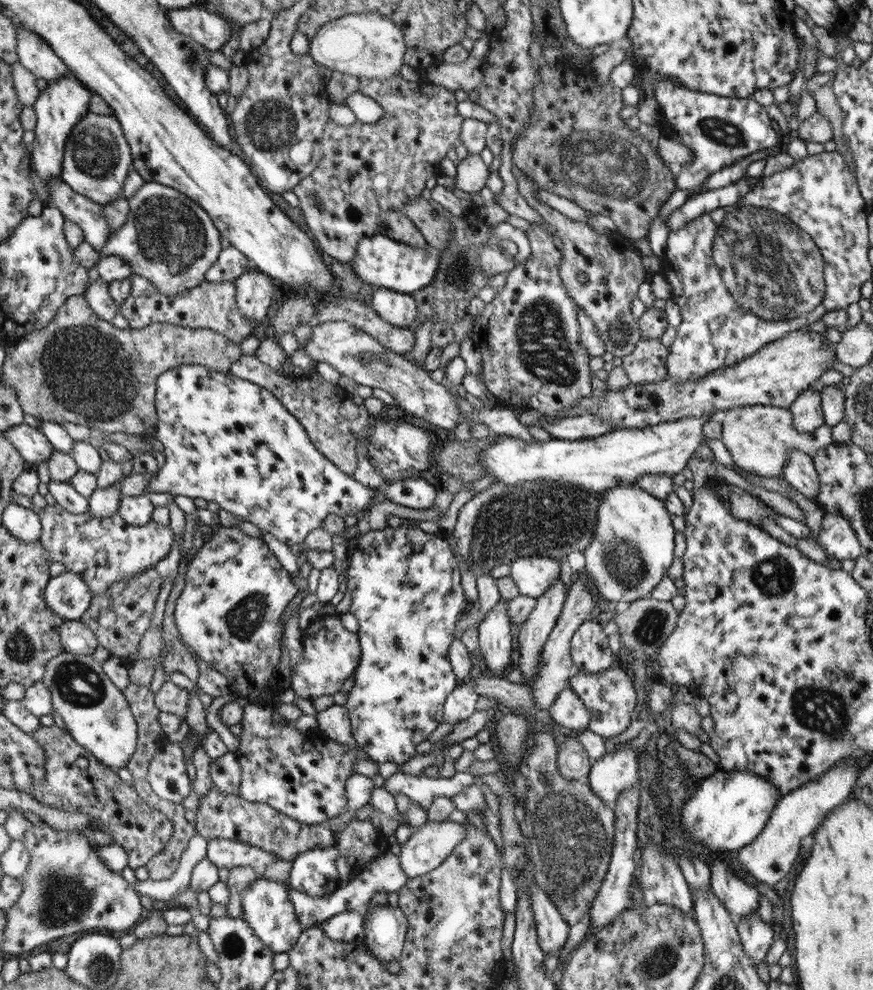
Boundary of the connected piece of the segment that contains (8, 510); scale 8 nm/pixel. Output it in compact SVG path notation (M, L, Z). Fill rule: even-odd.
M10 503L4 510L3 522L10 533L25 542L34 542L41 537L41 520L35 508L25 508Z

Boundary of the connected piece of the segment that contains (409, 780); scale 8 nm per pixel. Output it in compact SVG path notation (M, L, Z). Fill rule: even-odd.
M470 771L460 772L451 777L427 777L425 774L407 775L403 772L390 775L383 786L390 794L404 794L412 803L420 805L424 811L430 809L435 796L453 798L467 786L479 784L478 777Z

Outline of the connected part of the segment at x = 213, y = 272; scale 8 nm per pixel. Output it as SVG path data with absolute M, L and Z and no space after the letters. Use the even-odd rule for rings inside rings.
M227 246L226 250L222 250L221 256L216 265L209 270L206 280L210 282L236 282L245 274L250 274L252 270L256 270L254 264L250 264L250 260L245 258L237 247Z

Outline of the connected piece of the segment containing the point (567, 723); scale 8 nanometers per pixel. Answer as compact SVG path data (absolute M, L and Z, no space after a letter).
M566 686L548 711L550 718L560 726L576 732L586 730L592 721L588 708L572 687Z

